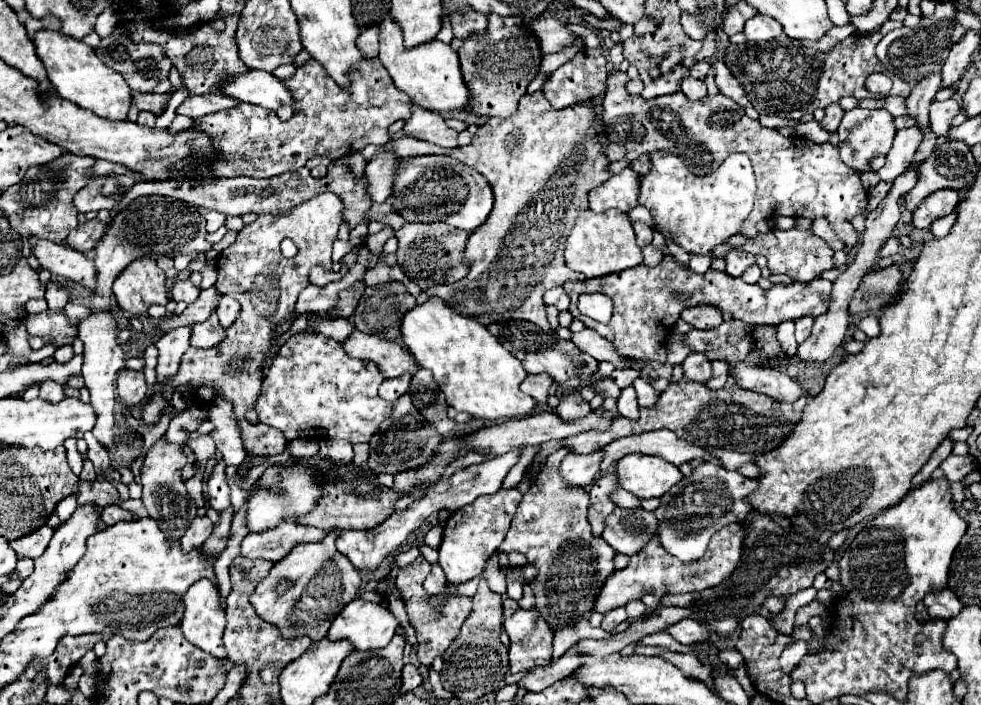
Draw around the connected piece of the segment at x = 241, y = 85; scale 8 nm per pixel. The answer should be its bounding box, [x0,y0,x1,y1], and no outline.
[222,70,298,112]

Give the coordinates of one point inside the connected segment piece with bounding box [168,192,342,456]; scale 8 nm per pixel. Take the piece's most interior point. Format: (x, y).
(252, 270)

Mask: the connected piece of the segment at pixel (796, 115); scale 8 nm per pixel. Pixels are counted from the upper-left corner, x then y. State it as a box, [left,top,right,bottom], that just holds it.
[724,20,902,120]

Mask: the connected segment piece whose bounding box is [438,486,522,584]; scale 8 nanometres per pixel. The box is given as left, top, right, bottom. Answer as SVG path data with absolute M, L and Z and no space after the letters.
M518 486L500 488L496 494L476 498L470 506L464 506L450 514L450 518L446 520L446 526L444 526L442 544L438 548L438 562L450 584L466 582L466 580L478 578L482 574L488 558L492 554L496 554L496 550L500 548L520 500L522 500L522 492Z

